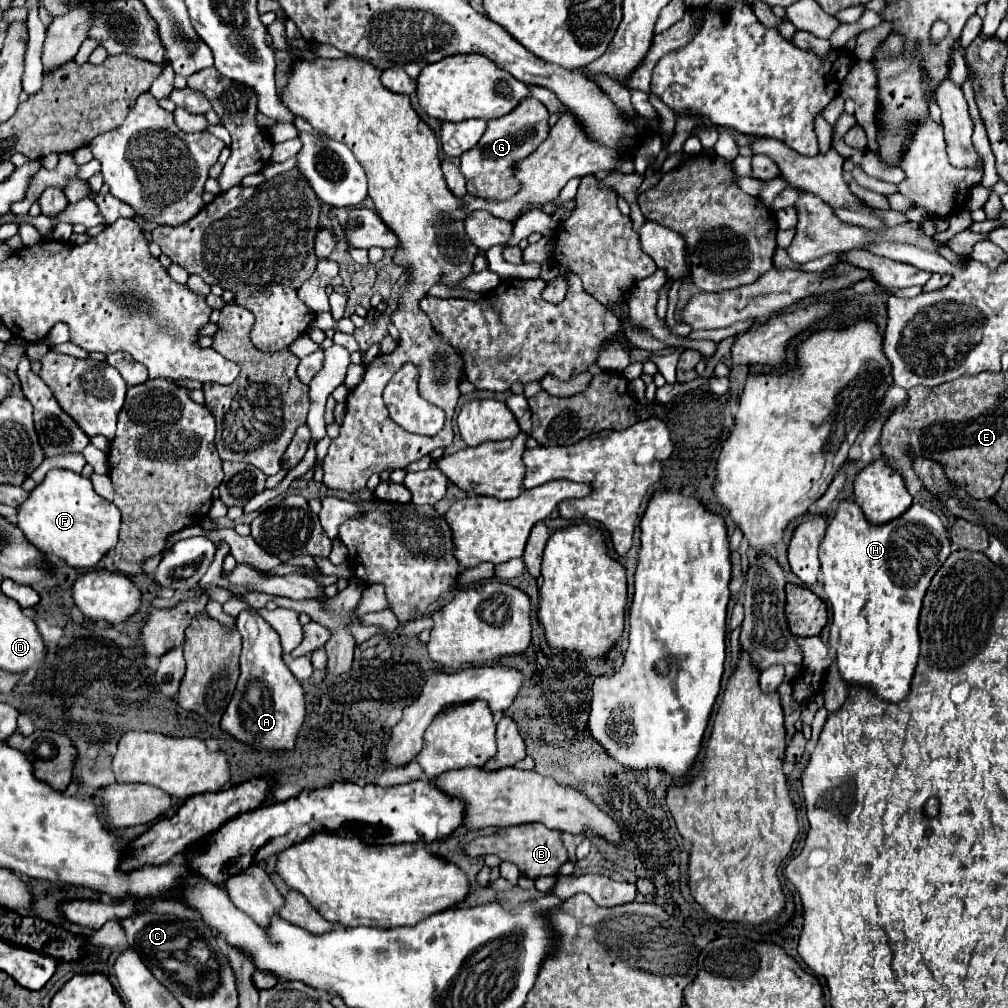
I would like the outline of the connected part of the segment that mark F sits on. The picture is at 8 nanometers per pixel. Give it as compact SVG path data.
M71 470L47 472L45 480L29 492L29 498L17 510L17 526L23 530L25 538L33 546L37 546L43 554L55 554L73 568L93 568L103 558L103 554L117 544L119 522L121 522L121 514L119 514L117 506L113 502L101 498L93 490L93 484L89 478L85 478L77 472L71 472Z

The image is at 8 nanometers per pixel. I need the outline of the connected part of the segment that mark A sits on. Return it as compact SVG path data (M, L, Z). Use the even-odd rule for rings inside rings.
M243 610L237 616L237 630L243 638L241 674L235 694L221 718L221 730L255 750L293 750L305 722L305 700L299 680L283 662L279 634L253 610Z

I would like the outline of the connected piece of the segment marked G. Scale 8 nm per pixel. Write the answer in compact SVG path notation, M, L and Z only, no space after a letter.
M531 96L523 98L521 104L509 114L497 120L489 120L481 142L477 142L473 150L467 150L467 154L461 154L461 172L467 180L467 192L497 202L515 196L521 190L521 182L515 176L515 164L533 154L537 146L547 138L547 120L547 108Z

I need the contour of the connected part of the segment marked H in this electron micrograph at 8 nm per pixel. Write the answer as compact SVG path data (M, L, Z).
M853 500L839 502L821 542L819 560L825 594L833 610L829 644L837 650L837 666L843 680L871 688L887 702L899 702L907 696L919 656L917 622L921 600L933 574L941 568L949 554L951 540L941 518L917 502L913 502L911 508L899 518L889 520L889 524L871 524Z

